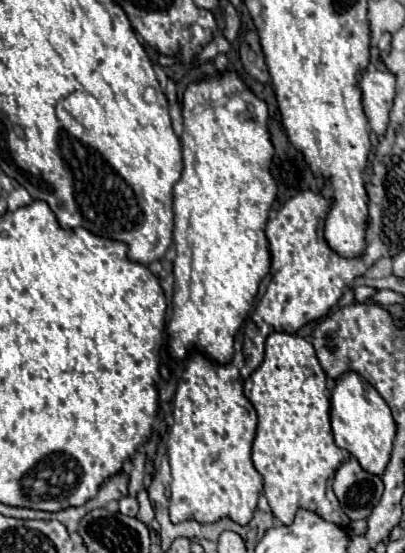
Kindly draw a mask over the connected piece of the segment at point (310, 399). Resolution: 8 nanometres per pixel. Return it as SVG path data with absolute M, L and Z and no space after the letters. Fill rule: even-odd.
M272 333L266 339L266 355L262 365L244 381L244 395L252 401L258 413L258 431L252 447L252 461L256 471L264 477L264 495L272 507L276 519L284 525L294 521L298 509L318 513L324 521L340 527L348 527L350 519L342 513L338 499L332 491L332 481L336 469L350 459L350 453L336 447L332 427L330 427L330 389L326 373L322 371L312 343L298 335Z

